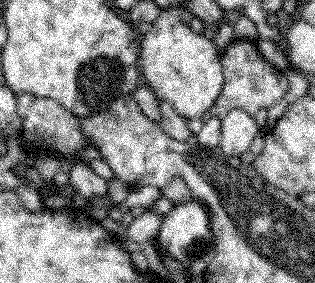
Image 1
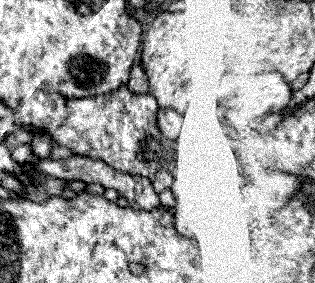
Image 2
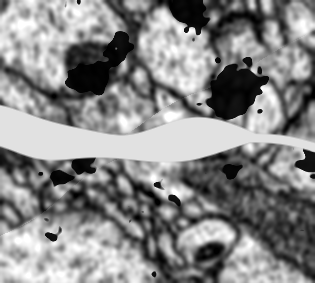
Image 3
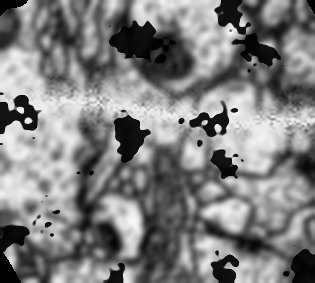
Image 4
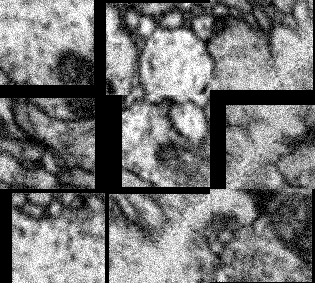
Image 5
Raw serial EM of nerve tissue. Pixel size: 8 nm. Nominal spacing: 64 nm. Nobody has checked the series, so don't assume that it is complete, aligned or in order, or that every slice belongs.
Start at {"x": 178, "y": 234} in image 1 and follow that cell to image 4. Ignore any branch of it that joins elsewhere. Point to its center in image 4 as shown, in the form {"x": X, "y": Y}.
{"x": 115, "y": 223}

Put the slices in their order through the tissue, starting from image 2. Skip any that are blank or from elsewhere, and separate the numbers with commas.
2, 5, 4, 3, 1

